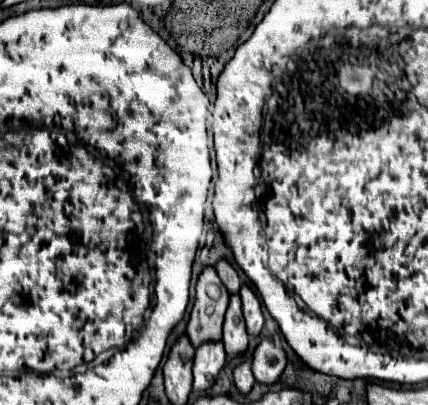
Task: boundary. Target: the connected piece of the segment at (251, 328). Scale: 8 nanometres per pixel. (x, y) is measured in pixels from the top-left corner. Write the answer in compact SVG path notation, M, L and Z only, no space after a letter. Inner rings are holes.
M244 284L240 288L240 300L242 300L242 314L244 314L244 322L246 322L246 332L250 338L258 338L260 330L264 326L262 304L248 284Z

